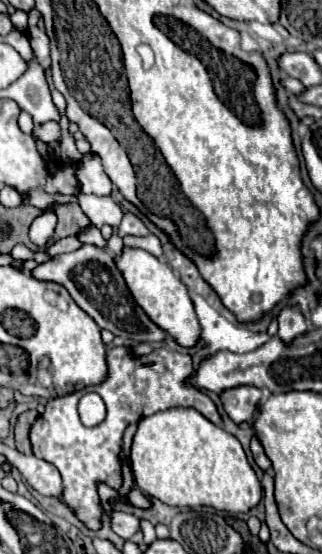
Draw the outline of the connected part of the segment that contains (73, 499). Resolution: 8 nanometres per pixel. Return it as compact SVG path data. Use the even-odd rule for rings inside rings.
M156 345L150 355L134 357L128 351L128 347L114 347L106 353L106 363L108 363L108 375L102 383L84 387L64 397L50 399L46 403L44 415L36 419L30 431L34 455L52 463L62 475L62 483L64 483L62 501L70 505L90 529L98 529L100 517L104 515L100 507L100 497L96 491L96 481L104 481L112 487L120 487L122 483L118 453L122 447L122 433L130 423L140 421L142 417L154 415L156 411L164 411L164 409L194 407L206 419L220 425L220 415L212 399L204 391L184 385L184 379L194 369L192 357L188 353L178 353L178 351L170 351L166 347ZM88 391L98 393L104 399L106 409L108 409L108 415L102 421L102 425L94 429L82 427L78 419L78 411L76 411L80 397Z

